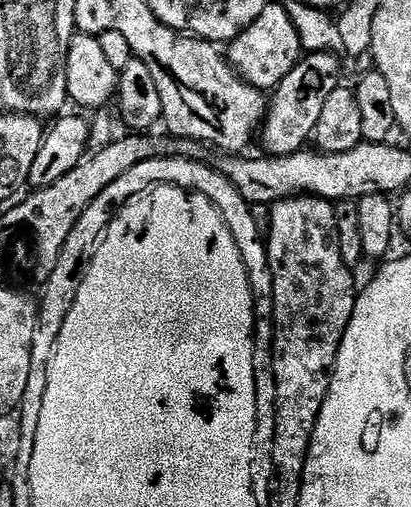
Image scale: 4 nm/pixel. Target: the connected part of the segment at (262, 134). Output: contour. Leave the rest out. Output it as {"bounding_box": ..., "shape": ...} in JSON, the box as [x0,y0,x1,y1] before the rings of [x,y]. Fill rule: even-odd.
{"bounding_box":[258,52,340,158],"shape":[[[327,52],[305,53],[296,63],[296,67],[279,82],[271,95],[270,105],[258,134],[258,142],[264,145],[265,155],[277,158],[305,149],[307,142],[304,141],[312,138],[314,128],[318,124],[322,100],[326,100],[326,96],[337,85],[336,73],[340,70],[340,61],[337,55]]]}

